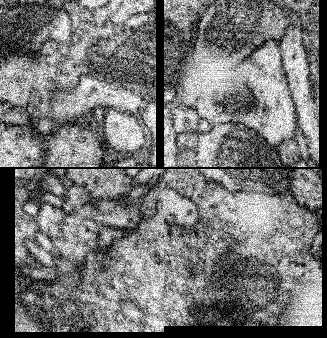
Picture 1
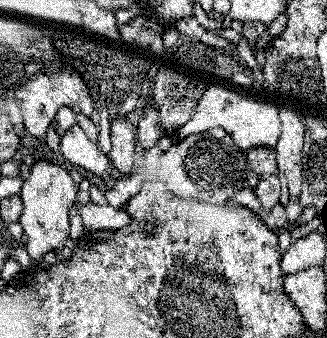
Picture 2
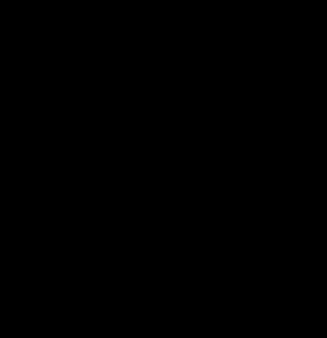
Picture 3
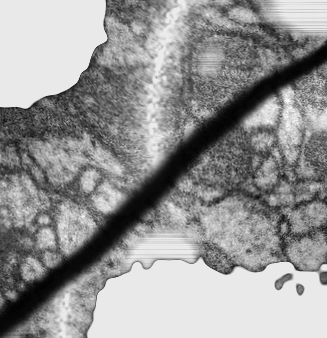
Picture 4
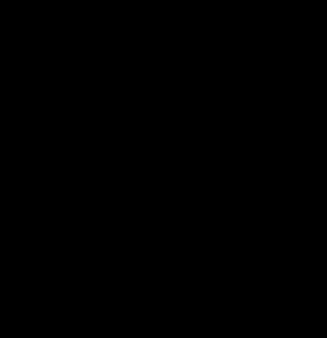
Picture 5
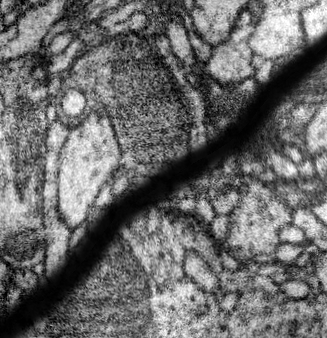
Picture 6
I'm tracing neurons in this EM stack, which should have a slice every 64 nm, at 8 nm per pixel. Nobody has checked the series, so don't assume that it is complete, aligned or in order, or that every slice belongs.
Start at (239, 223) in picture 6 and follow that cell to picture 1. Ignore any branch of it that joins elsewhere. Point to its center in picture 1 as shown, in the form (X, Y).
(73, 157)

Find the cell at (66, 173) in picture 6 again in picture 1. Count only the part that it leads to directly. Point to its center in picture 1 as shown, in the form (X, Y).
(255, 93)

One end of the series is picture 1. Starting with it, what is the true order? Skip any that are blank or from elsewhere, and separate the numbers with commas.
1, 4, 2, 6

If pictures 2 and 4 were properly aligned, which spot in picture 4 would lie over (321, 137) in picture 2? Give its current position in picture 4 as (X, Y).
(320, 133)

